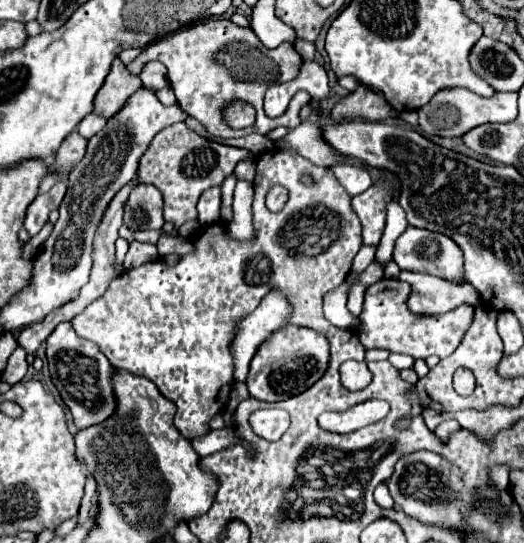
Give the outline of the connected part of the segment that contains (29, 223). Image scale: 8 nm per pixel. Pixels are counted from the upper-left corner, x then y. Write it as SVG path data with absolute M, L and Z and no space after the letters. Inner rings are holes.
M58 181L48 193L38 195L30 203L26 211L26 221L24 221L24 227L30 235L36 235L44 227L44 223L48 221L48 213L54 211L62 203L64 193L66 193L66 181Z

